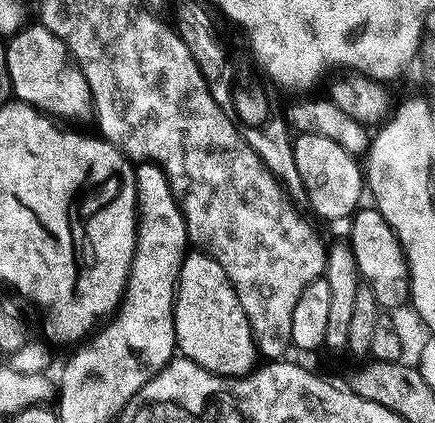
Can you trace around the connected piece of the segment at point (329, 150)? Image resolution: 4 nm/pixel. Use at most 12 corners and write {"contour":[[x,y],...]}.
{"contour":[[293,138],[307,205],[329,221],[362,204],[363,169],[335,139]]}

